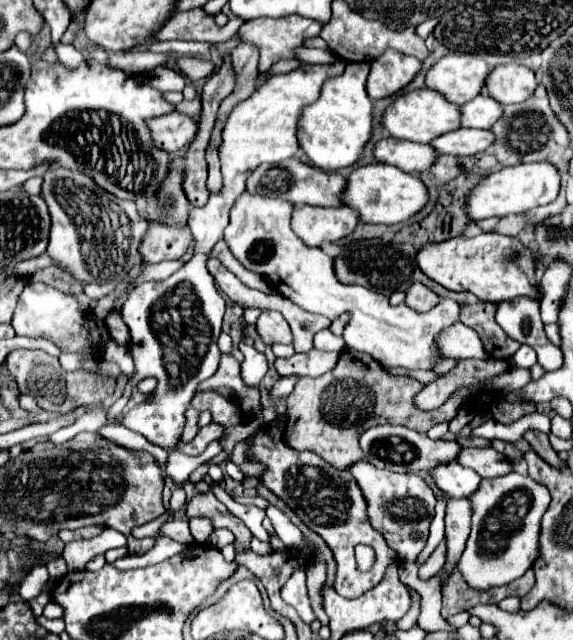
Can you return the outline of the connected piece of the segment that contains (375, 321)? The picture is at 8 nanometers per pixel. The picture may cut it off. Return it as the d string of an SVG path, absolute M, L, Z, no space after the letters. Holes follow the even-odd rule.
M242 193L230 209L230 223L224 229L224 241L232 255L250 271L268 277L290 301L310 313L320 313L336 319L342 313L350 315L343 331L348 349L372 355L384 367L402 367L408 371L432 369L440 359L436 337L458 321L458 303L440 299L428 313L416 313L406 305L390 305L388 297L374 293L360 285L342 285L334 277L332 257L324 251L308 247L290 227L292 205L282 199L264 199L258 195ZM290 291L290 293L288 293Z

